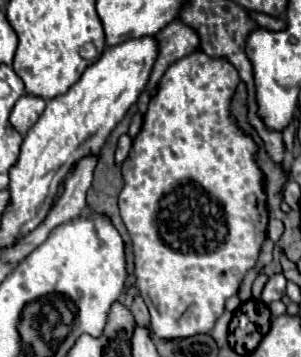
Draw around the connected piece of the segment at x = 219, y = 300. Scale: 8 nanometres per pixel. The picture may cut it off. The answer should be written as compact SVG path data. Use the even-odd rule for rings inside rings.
M196 50L194 54L174 62L162 76L160 84L158 84L158 94L150 100L144 124L140 134L136 136L132 150L128 154L128 158L122 164L122 176L124 176L124 188L120 192L120 200L118 200L118 208L120 208L120 216L130 232L132 238L132 248L134 248L134 274L136 274L136 284L138 290L150 310L150 328L154 332L154 336L162 338L162 340L178 340L178 338L186 338L186 336L196 336L196 334L206 334L212 332L218 316L224 312L224 302L226 298L234 296L238 292L238 286L244 278L244 274L256 264L262 242L266 240L266 224L268 224L268 210L266 210L266 194L264 194L264 174L258 170L256 162L254 162L254 152L256 152L256 144L244 136L234 120L228 114L228 104L230 98L234 94L236 84L240 82L238 72L234 70L234 66L230 62L226 62L224 58L220 60L212 60L208 58L202 50Z

